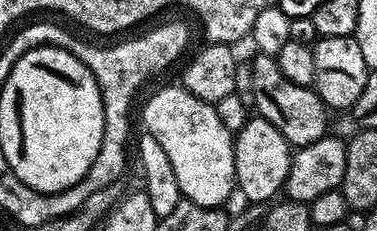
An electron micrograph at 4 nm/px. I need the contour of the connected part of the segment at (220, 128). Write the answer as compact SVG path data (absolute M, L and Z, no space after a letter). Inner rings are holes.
M183 85L164 86L157 94L148 98L144 106L144 127L143 129L158 144L162 144L170 165L174 168L174 176L178 179L178 188L181 195L187 201L203 206L223 207L224 201L236 190L236 173L234 172L234 135L228 131L226 124L218 120L218 112L215 105L203 102L194 96Z

